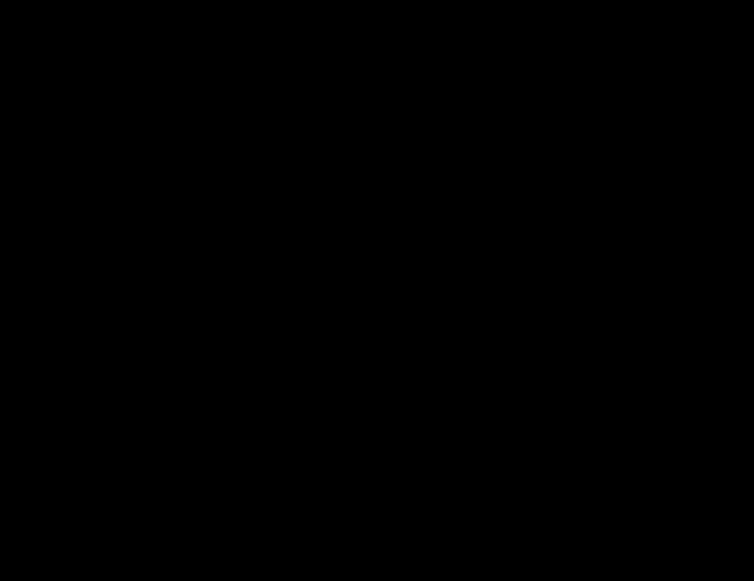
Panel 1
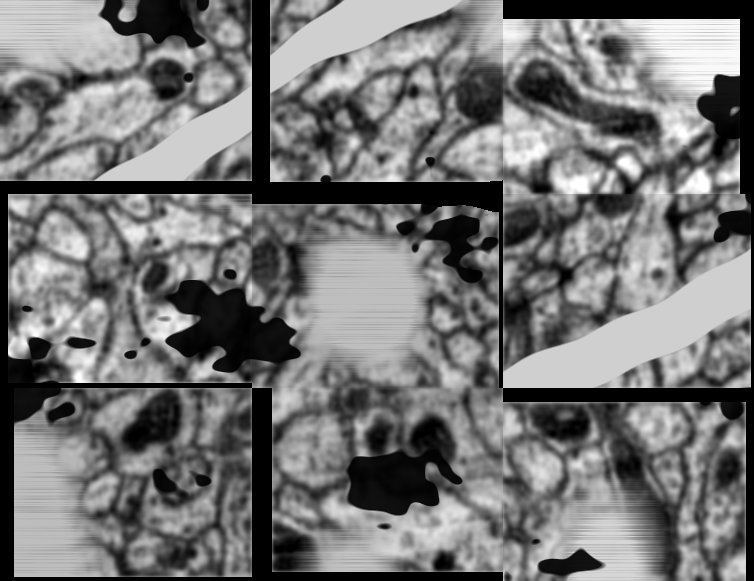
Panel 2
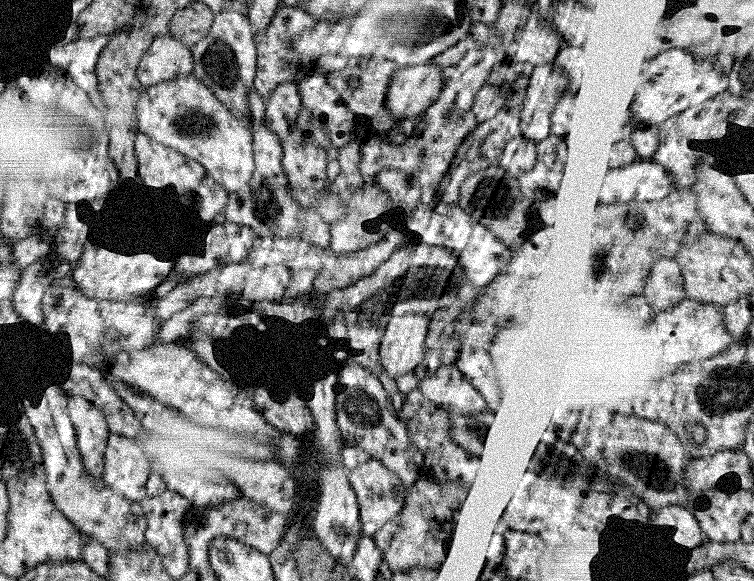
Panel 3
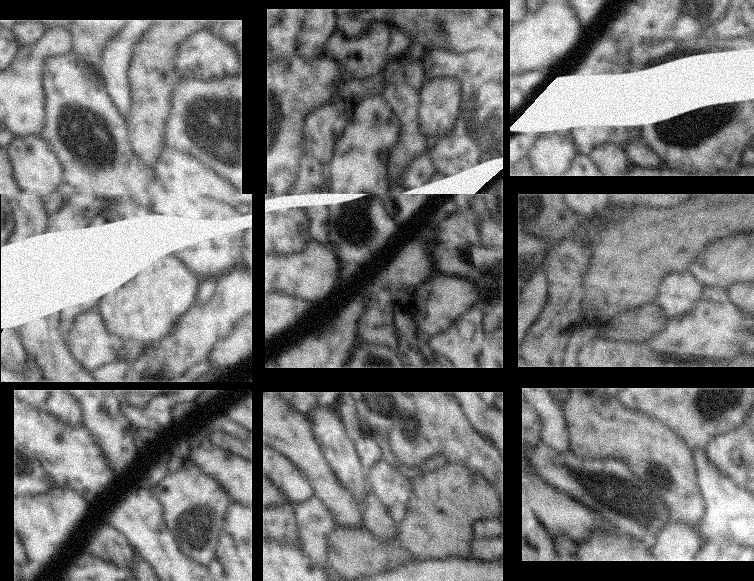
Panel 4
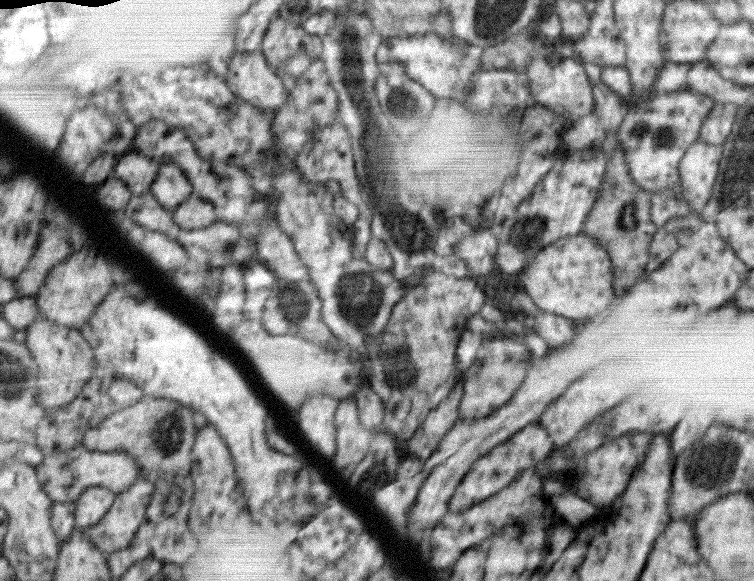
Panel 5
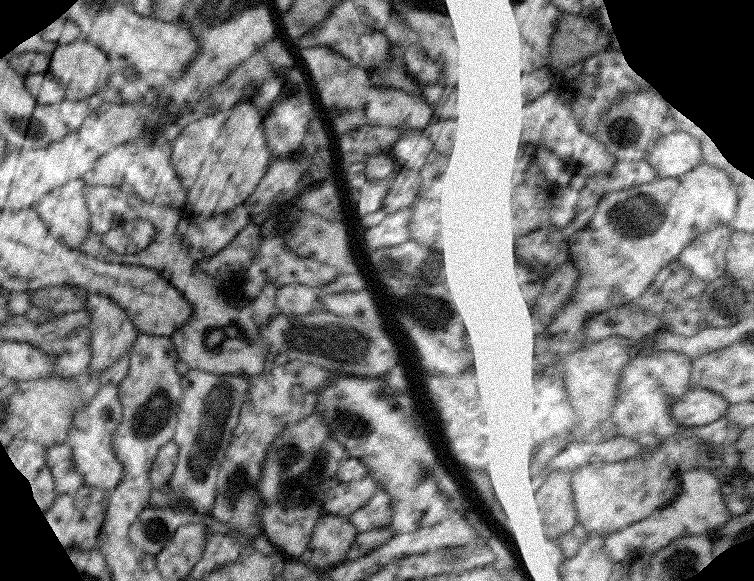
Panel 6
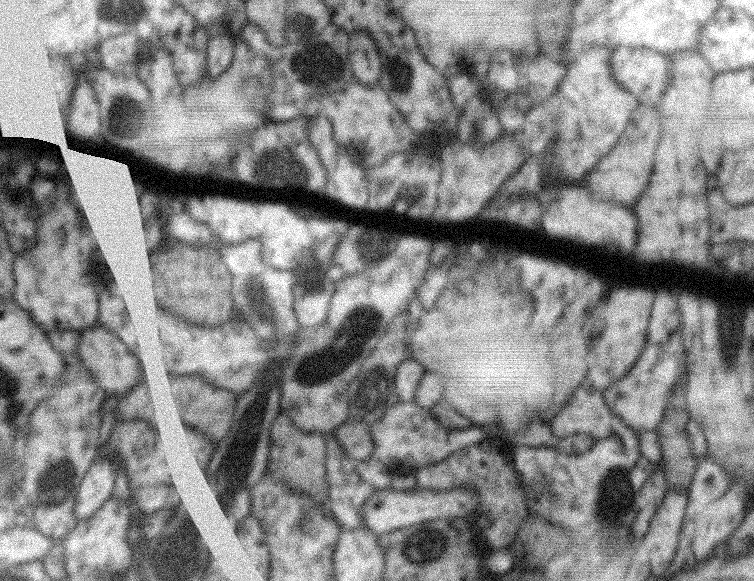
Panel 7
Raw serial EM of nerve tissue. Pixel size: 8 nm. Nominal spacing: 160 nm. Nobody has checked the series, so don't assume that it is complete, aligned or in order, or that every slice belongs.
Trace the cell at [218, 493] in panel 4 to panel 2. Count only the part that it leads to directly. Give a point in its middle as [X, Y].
[345, 144]

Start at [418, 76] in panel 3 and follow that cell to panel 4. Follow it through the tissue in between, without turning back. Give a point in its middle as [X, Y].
[438, 108]

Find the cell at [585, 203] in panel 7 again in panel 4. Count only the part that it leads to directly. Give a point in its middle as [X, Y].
[144, 297]

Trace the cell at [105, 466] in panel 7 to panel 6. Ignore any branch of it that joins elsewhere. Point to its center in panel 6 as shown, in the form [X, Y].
[694, 406]

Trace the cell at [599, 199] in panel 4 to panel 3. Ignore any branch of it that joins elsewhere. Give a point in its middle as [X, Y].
[540, 182]

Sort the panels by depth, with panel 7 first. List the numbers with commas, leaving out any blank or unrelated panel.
7, 6, 5, 2, 3, 4

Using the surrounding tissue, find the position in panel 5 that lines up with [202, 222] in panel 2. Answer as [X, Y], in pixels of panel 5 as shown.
[689, 71]

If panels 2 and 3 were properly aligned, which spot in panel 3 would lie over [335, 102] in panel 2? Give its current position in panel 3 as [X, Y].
[167, 476]

